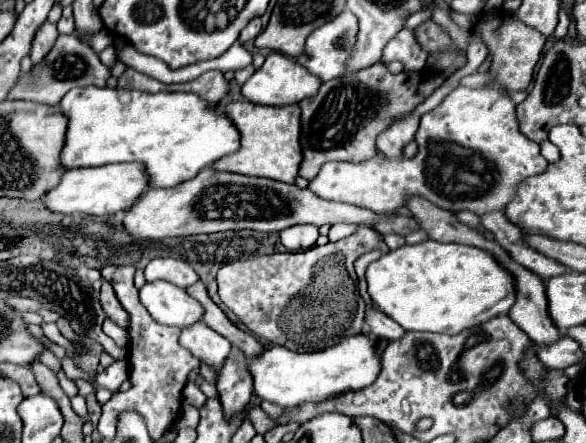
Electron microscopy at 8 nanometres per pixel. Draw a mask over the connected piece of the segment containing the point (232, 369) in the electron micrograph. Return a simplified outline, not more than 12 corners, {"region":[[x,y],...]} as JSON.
{"region":[[240,349],[224,361],[216,389],[224,415],[252,397],[248,359]]}

